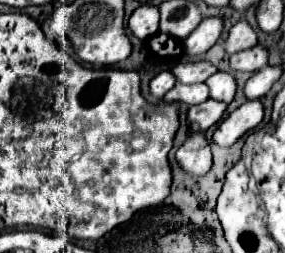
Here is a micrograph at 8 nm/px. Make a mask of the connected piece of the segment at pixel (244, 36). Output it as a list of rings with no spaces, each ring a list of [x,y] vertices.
[[[239,20],[231,30],[229,30],[229,36],[225,40],[225,52],[227,54],[235,54],[239,50],[247,50],[251,46],[257,44],[257,32],[255,28],[251,28],[249,22],[245,20]]]

